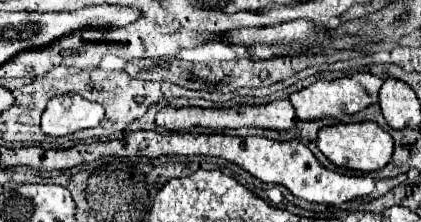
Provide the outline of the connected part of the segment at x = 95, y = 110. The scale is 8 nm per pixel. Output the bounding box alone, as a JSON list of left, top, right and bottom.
[42,94,104,136]

